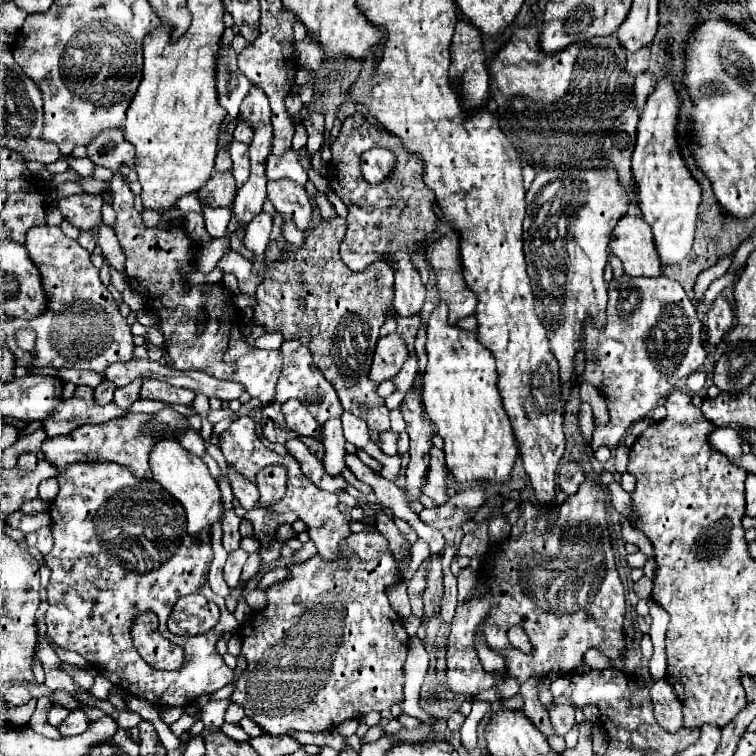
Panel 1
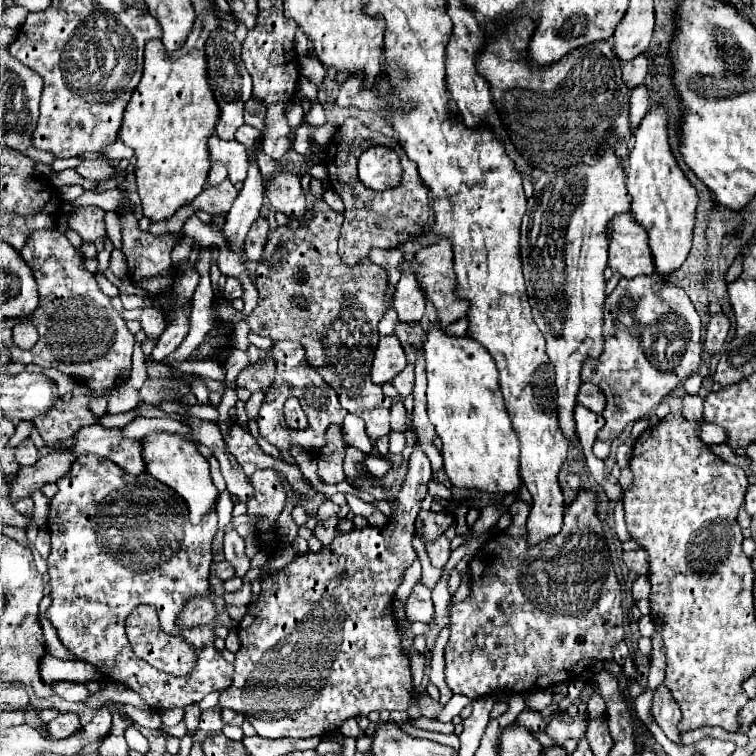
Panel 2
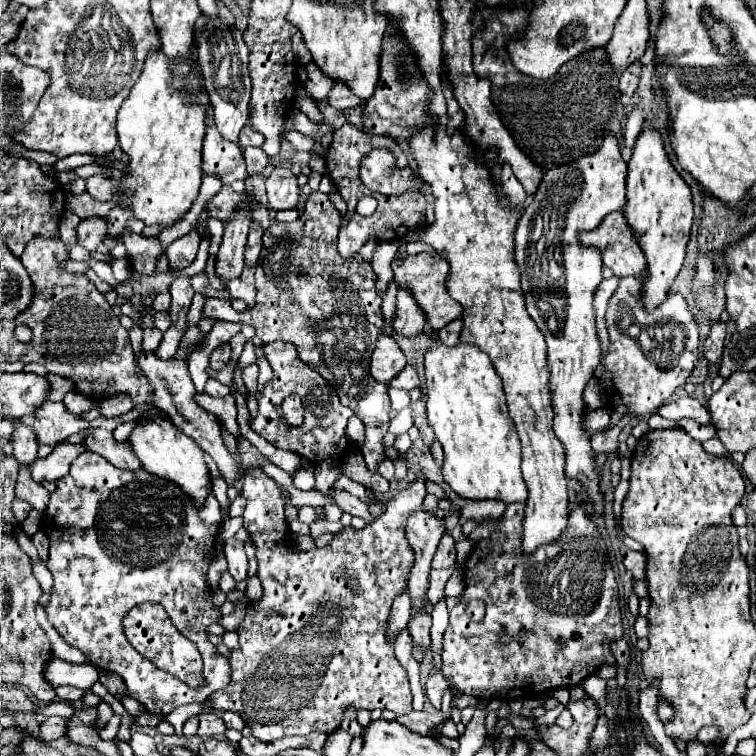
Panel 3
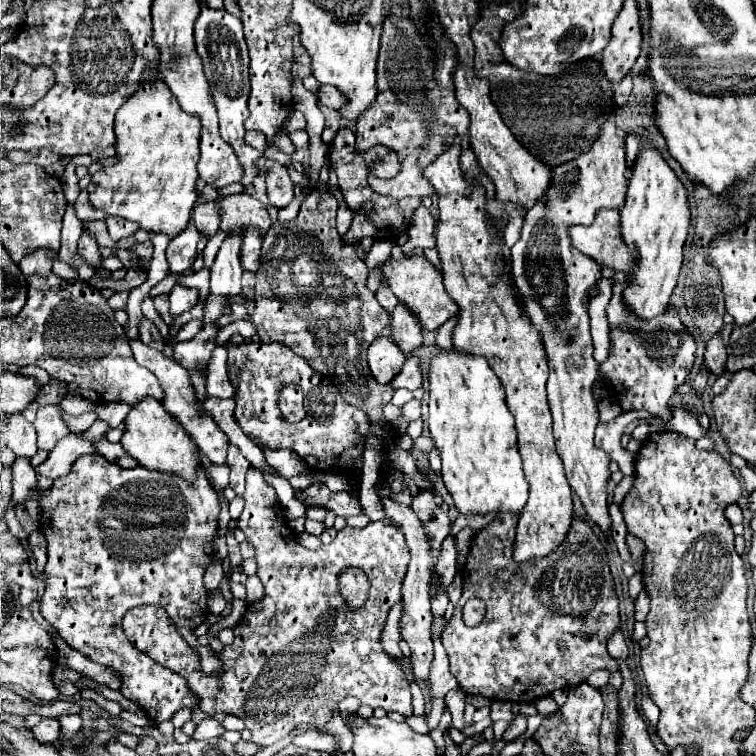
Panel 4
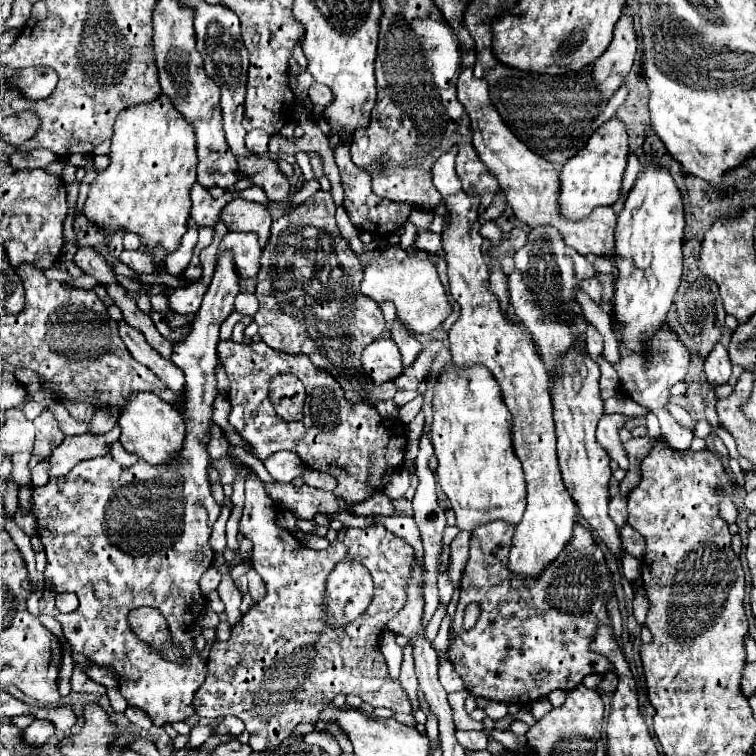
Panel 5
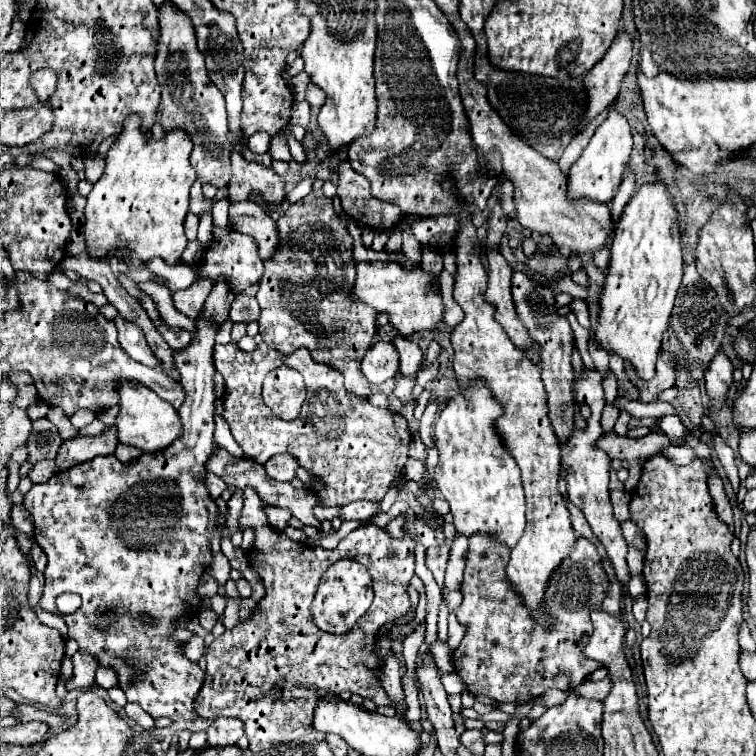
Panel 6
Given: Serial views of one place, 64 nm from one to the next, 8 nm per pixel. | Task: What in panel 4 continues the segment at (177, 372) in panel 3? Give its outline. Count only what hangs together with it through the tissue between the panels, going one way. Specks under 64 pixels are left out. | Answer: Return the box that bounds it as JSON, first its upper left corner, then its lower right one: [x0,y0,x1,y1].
[130,338,228,464]

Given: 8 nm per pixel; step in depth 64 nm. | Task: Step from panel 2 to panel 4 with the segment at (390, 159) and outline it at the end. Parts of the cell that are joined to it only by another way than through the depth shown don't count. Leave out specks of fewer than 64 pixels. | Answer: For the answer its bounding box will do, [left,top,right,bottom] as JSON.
[356,4,496,200]

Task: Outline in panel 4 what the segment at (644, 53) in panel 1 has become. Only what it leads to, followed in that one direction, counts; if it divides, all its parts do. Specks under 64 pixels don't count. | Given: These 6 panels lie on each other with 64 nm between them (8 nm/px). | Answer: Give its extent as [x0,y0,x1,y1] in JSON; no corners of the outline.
[614,76,632,108]

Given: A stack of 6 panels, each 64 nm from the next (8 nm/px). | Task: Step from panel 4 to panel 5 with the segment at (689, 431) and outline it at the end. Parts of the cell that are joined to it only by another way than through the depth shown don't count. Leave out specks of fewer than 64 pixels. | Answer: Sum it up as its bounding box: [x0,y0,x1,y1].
[666,402,694,430]

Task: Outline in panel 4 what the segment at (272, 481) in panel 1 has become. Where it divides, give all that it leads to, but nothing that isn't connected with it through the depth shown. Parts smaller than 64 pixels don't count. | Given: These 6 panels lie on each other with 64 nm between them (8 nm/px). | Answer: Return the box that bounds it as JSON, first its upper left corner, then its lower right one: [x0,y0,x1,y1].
[124,468,412,748]

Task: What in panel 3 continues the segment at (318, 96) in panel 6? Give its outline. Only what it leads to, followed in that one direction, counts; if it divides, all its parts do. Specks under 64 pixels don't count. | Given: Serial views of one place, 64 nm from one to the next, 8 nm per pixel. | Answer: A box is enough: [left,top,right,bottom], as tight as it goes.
[326,84,360,110]

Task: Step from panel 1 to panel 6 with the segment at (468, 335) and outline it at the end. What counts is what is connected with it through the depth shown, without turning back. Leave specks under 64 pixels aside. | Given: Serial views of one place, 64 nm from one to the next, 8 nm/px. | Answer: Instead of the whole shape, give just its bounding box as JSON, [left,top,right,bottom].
[434,380,526,550]

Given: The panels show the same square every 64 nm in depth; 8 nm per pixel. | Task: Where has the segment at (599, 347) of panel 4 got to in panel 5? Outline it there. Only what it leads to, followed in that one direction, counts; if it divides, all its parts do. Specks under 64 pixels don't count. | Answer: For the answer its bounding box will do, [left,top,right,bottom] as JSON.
[598,356,618,398]

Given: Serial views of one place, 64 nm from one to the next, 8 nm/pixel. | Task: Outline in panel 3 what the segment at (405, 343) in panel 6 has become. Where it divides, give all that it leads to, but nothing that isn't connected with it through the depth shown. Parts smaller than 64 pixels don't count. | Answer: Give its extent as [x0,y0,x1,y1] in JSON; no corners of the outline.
[392,292,424,338]

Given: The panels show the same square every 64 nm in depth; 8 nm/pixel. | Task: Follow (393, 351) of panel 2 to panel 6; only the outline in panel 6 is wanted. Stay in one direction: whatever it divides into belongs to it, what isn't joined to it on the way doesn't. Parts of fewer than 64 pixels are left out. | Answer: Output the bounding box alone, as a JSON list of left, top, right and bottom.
[360,342,398,384]

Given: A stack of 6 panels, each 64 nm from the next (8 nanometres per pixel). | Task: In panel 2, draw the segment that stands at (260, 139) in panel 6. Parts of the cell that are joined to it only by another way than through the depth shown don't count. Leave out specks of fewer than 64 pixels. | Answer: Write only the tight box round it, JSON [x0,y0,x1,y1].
[236,124,262,148]

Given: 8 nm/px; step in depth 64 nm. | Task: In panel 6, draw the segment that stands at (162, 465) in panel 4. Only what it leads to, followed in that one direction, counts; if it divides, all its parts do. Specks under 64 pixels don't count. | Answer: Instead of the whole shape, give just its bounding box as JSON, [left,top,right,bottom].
[114,378,182,452]

